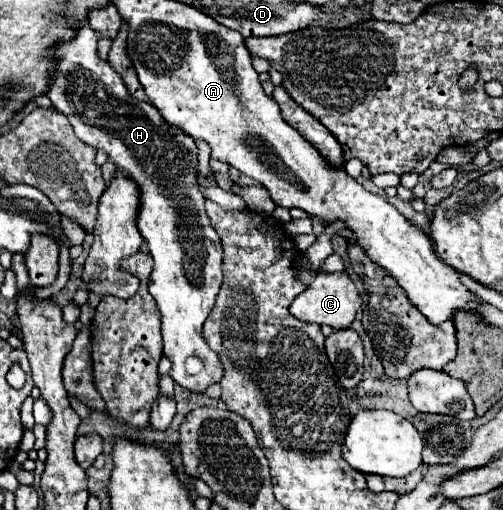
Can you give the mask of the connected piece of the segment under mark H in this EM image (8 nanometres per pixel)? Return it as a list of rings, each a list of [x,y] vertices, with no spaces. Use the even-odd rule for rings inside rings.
[[[88,21],[74,29],[74,37],[70,41],[56,43],[52,53],[58,71],[52,73],[46,95],[50,97],[54,107],[68,117],[76,137],[86,145],[94,147],[96,151],[104,151],[108,159],[116,165],[116,173],[126,175],[140,189],[140,207],[136,223],[154,259],[154,271],[150,275],[148,291],[156,299],[158,309],[162,313],[164,355],[172,361],[170,377],[190,391],[204,391],[208,385],[218,383],[222,379],[222,365],[218,361],[218,355],[202,339],[202,325],[208,313],[212,311],[222,285],[222,247],[216,231],[210,227],[204,209],[206,199],[200,193],[196,181],[196,141],[184,131],[174,131],[152,103],[138,101],[128,93],[122,77],[112,69],[112,65],[106,59],[98,57],[98,31],[94,31],[88,25]]]

